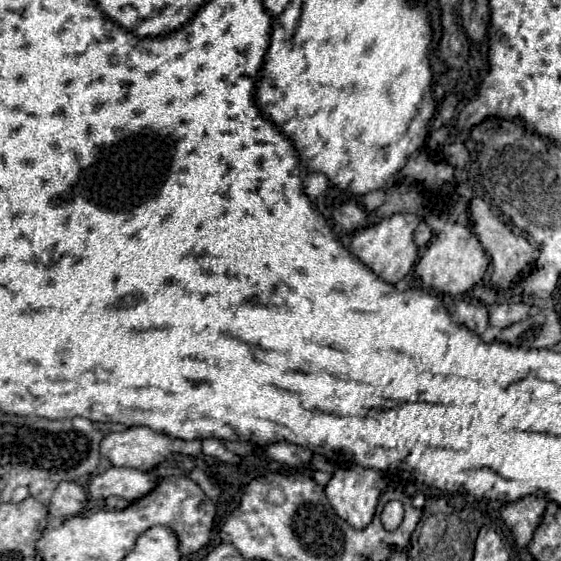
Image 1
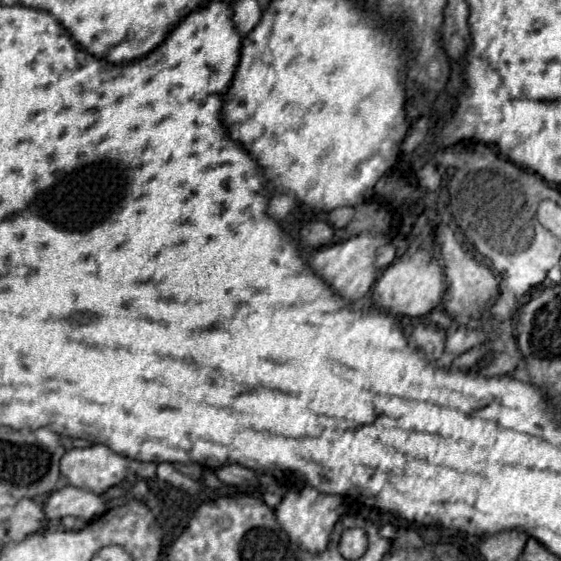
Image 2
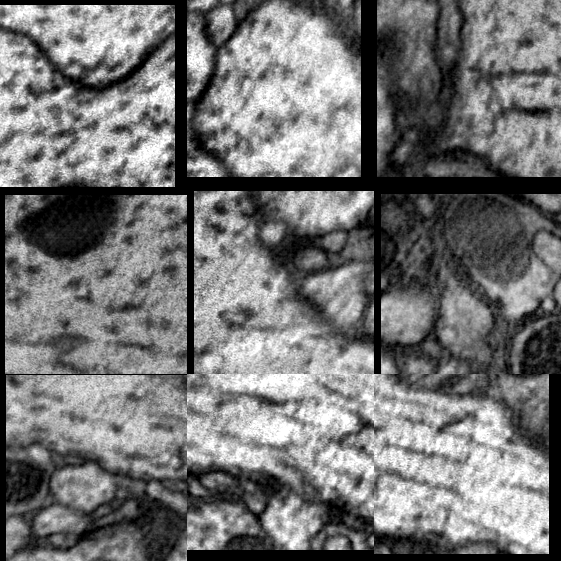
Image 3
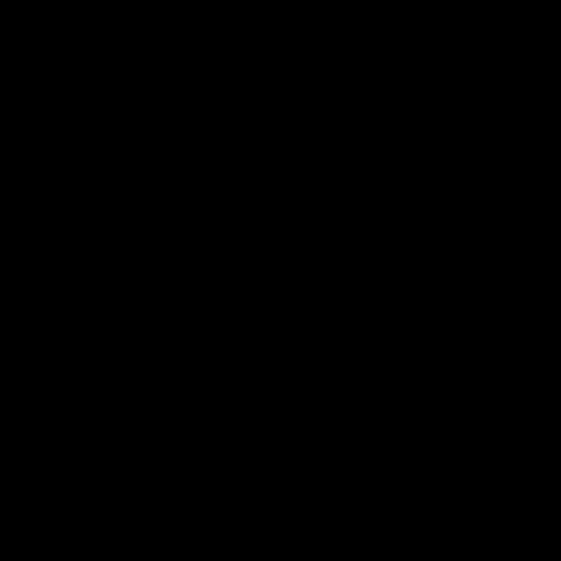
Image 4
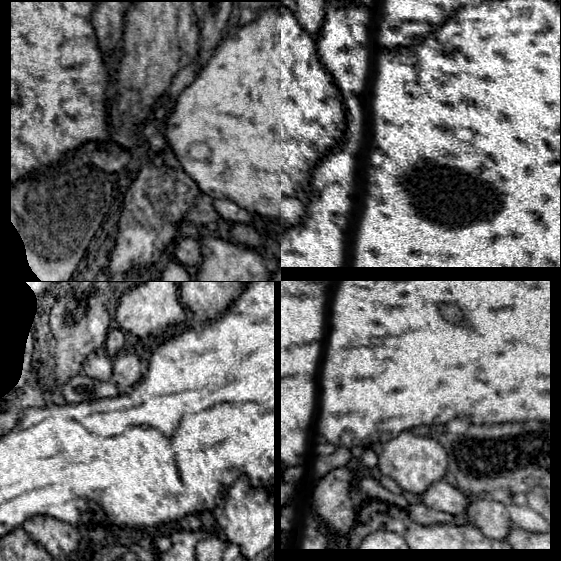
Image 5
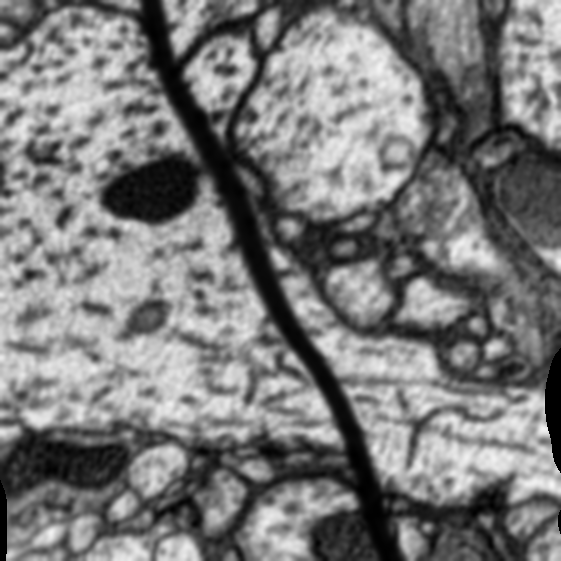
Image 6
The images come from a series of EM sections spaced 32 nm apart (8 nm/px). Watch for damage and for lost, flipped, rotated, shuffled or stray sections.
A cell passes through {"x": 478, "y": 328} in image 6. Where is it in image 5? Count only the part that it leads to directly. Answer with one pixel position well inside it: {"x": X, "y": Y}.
{"x": 115, "y": 342}

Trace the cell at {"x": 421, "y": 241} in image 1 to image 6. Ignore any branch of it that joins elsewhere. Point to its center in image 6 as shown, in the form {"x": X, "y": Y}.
{"x": 399, "y": 267}

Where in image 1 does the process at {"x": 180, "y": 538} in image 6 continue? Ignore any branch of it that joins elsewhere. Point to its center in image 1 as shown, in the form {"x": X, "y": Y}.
{"x": 155, "y": 559}

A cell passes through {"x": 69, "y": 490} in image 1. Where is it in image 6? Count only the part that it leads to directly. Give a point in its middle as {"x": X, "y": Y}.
{"x": 82, "y": 531}

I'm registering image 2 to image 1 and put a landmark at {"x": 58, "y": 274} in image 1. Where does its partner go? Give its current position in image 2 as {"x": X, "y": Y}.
{"x": 15, "y": 282}

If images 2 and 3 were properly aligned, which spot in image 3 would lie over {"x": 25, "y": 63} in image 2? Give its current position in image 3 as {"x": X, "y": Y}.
{"x": 2, "y": 84}

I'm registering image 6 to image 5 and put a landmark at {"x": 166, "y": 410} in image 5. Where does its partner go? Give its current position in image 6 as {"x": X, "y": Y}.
{"x": 421, "y": 397}

